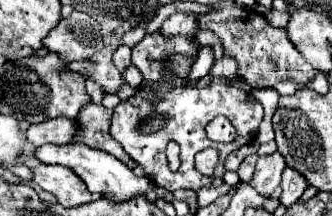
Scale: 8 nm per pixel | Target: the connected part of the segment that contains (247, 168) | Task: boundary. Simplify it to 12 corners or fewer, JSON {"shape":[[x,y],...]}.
{"shape":[[249,155],[241,167],[239,177],[249,183],[253,177],[257,155]]}

